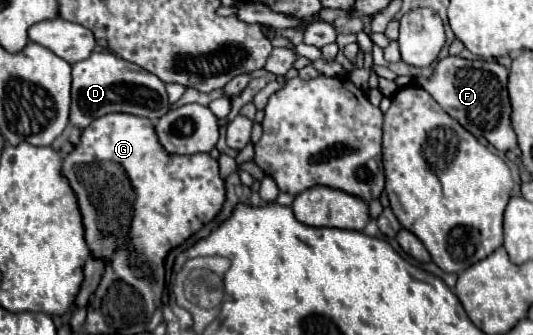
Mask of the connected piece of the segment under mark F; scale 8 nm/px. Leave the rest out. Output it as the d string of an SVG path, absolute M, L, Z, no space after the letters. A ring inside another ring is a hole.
M446 56L434 68L430 78L416 78L416 82L476 138L486 138L496 150L510 150L516 146L516 134L510 128L510 102L506 92L508 72L498 62L464 60L460 56Z

